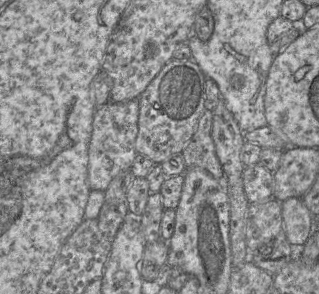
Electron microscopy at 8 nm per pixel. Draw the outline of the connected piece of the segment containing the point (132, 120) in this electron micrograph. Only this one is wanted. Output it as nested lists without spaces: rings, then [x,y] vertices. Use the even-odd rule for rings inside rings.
[[[139,99],[125,102],[109,101],[96,108],[88,146],[88,183],[90,190],[105,191],[113,179],[130,169],[136,159],[135,142],[138,134]]]

